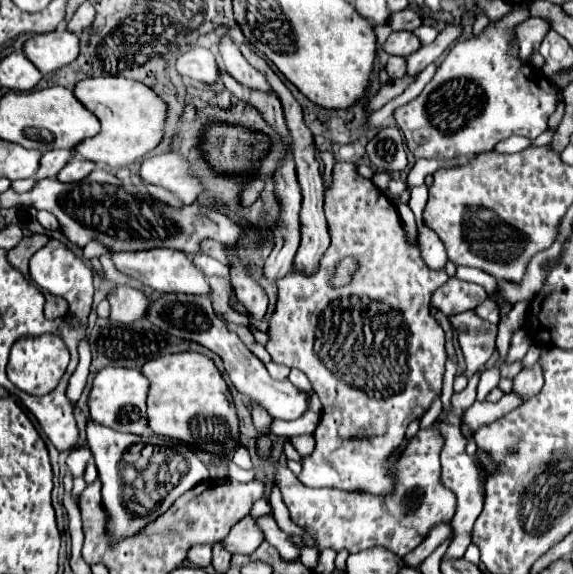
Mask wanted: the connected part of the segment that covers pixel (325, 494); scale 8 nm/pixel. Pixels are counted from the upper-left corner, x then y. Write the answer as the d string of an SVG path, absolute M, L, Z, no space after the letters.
M435 423L429 425L427 429L419 429L419 433L399 453L399 459L391 473L391 477L393 477L393 481L397 481L397 485L393 487L393 493L389 493L389 497L369 497L367 493L349 493L349 491L329 489L329 487L311 489L311 487L305 487L287 469L287 465L273 463L273 467L277 471L277 485L281 487L283 503L289 509L291 521L295 525L299 525L301 529L305 529L313 537L319 551L333 549L339 553L339 551L347 549L349 553L359 553L359 551L365 551L371 547L383 547L399 557L405 557L417 545L421 545L421 541L429 535L429 531L435 525L451 523L451 519L455 515L455 495L441 485L441 467L439 467L441 447L443 447L443 437L441 437L439 429L435 427Z

